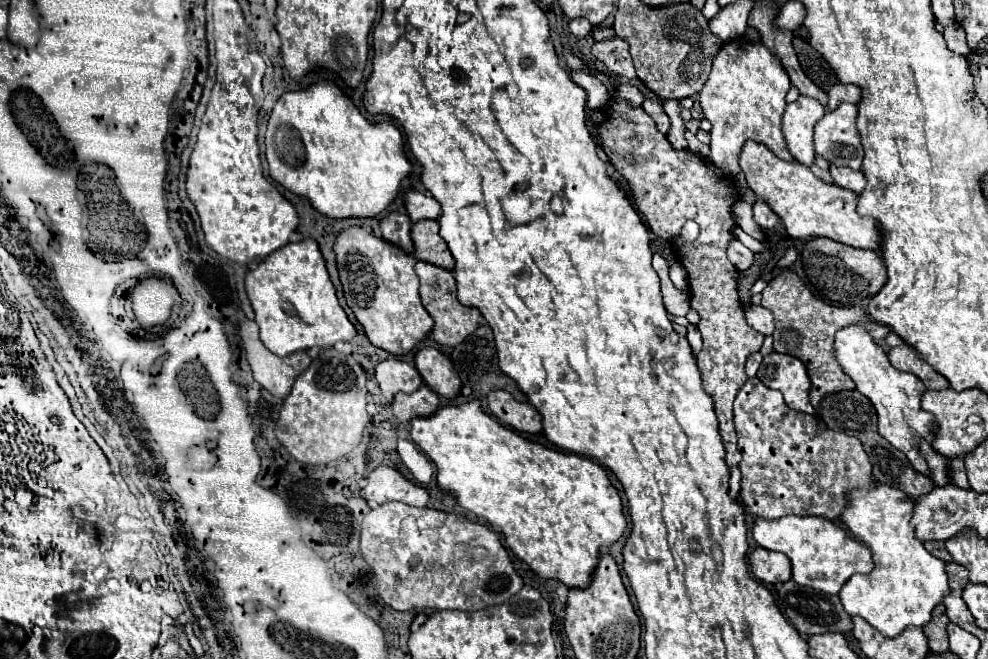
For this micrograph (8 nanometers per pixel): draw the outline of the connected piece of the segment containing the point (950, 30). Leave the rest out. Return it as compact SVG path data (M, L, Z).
M956 23L948 25L948 27L942 31L942 35L946 37L946 45L948 45L950 51L954 51L954 53L958 53L958 55L968 55L968 53L970 53L970 49L966 47L964 29L960 29L960 25L956 25Z

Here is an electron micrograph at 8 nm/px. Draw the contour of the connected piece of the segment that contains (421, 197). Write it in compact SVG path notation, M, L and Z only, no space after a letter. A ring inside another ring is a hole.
M410 189L406 193L404 205L406 205L408 217L412 223L424 221L424 219L438 219L442 215L438 201L434 201L430 195L424 195L424 193L414 191L414 189Z

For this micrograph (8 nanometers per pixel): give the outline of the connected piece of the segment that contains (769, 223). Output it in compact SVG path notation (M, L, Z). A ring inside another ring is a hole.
M758 199L758 201L752 205L752 209L754 209L754 221L756 221L762 229L774 229L774 225L778 223L778 215L776 215L762 199Z

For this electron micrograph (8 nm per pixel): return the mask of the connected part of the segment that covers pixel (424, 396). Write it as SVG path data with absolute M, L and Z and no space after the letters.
M422 385L412 395L398 393L392 403L392 413L400 423L410 423L414 417L430 417L440 405L436 393L432 393L426 385Z

